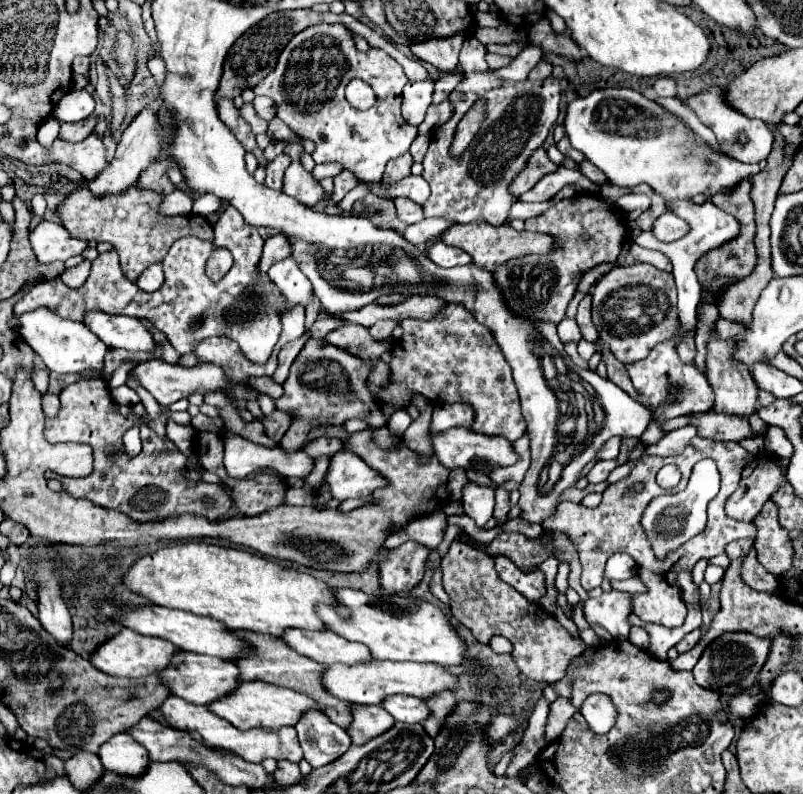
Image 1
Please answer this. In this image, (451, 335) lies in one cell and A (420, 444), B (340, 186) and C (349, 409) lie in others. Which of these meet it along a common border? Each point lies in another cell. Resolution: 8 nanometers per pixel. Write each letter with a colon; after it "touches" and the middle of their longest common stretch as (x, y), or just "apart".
A: touches (423, 396)
B: apart
C: touches (379, 399)

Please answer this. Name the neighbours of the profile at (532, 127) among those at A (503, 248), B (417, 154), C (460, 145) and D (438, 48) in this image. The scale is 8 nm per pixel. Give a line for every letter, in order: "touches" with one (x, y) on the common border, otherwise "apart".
A: touches (479, 219)
B: touches (427, 149)
C: touches (475, 135)
D: touches (459, 52)

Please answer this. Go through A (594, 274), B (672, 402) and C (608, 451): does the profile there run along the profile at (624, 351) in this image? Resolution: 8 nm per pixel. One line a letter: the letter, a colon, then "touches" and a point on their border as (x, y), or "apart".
A: touches (605, 273)
B: touches (655, 347)
C: apart

